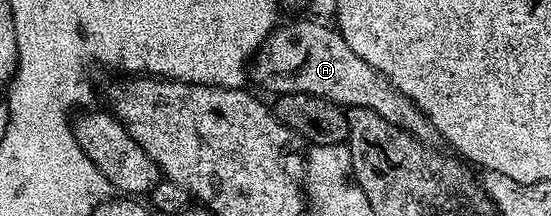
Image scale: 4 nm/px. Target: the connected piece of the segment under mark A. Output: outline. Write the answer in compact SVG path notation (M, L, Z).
M307 19L296 20L293 24L281 23L273 28L250 61L251 83L253 80L261 84L271 94L304 92L308 96L326 98L345 110L369 108L374 110L374 114L382 114L386 122L425 142L437 135L436 128L425 118L424 111L406 98L406 94L399 92L381 72L374 70L370 62L362 62L362 58L346 46L346 38L342 38L339 30L327 23Z

